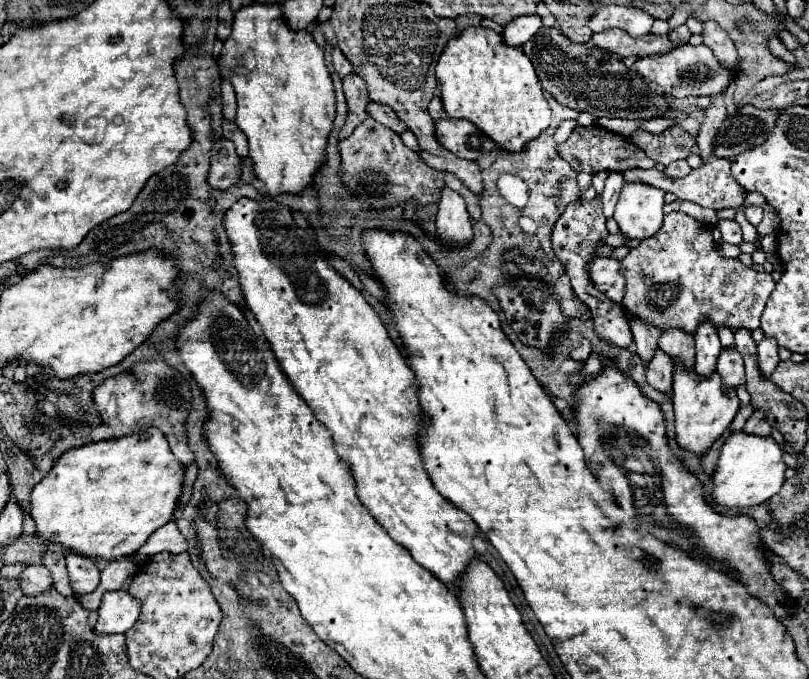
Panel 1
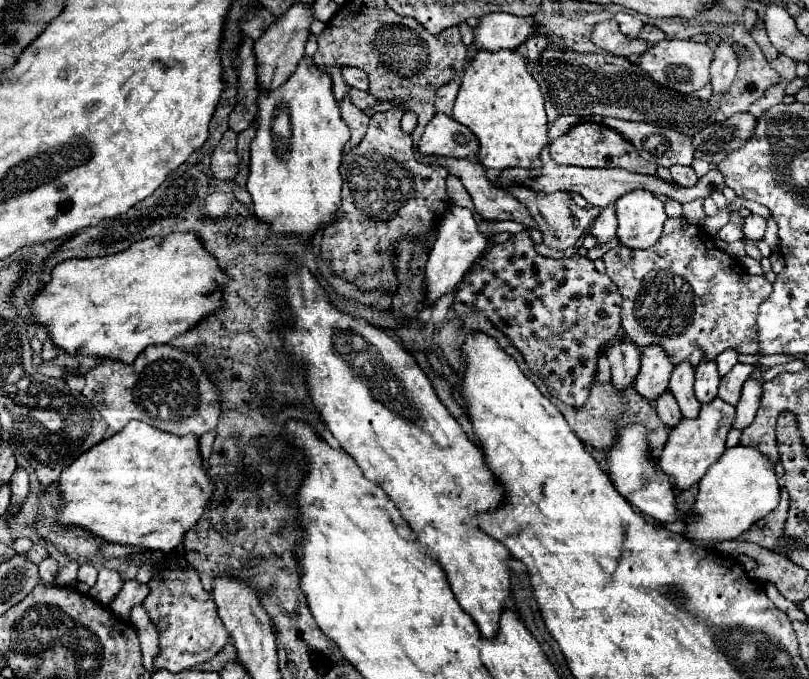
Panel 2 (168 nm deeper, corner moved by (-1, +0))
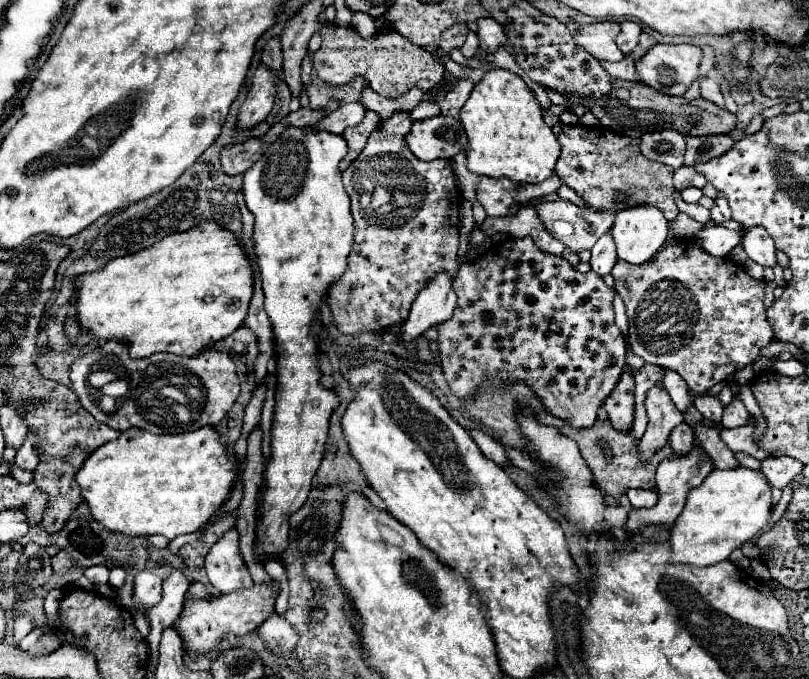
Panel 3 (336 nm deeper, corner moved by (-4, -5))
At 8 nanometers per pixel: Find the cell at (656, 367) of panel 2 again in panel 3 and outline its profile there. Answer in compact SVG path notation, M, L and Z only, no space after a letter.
M655 384L651 390L647 390L645 410L649 416L649 426L639 444L641 460L647 460L647 456L653 456L653 452L663 448L669 432L683 422L683 414L677 410L669 392L661 384Z

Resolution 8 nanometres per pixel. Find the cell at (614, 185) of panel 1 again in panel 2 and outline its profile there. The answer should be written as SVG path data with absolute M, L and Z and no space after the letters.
M608 205L600 217L592 225L592 235L596 237L598 245L610 243L616 237L616 215L614 215L614 205Z

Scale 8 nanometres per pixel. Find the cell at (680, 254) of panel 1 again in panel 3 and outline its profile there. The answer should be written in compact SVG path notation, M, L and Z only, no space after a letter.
M679 240L663 246L653 260L641 266L617 260L611 274L615 278L615 290L623 298L627 310L629 342L635 354L649 364L679 372L693 392L707 392L739 368L753 364L761 358L761 348L773 340L771 326L765 320L765 284L761 280L753 280L743 266L715 258L693 242Z

